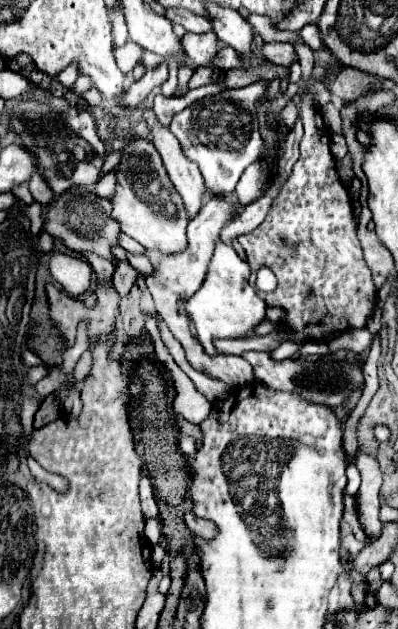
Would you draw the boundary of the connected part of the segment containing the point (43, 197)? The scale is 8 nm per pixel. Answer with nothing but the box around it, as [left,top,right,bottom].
[30,175,54,205]

